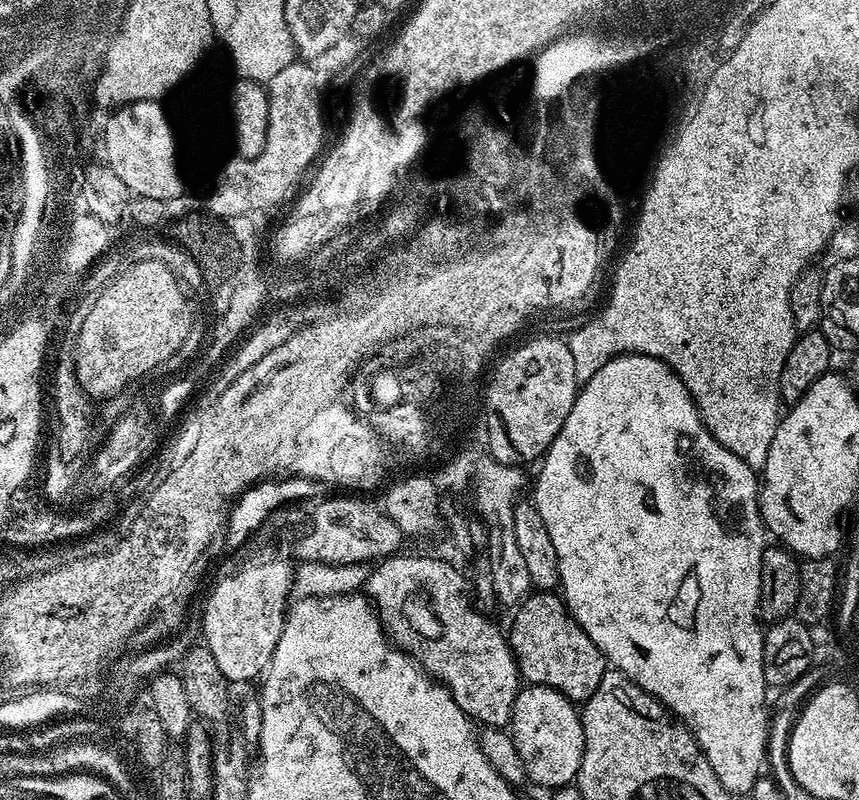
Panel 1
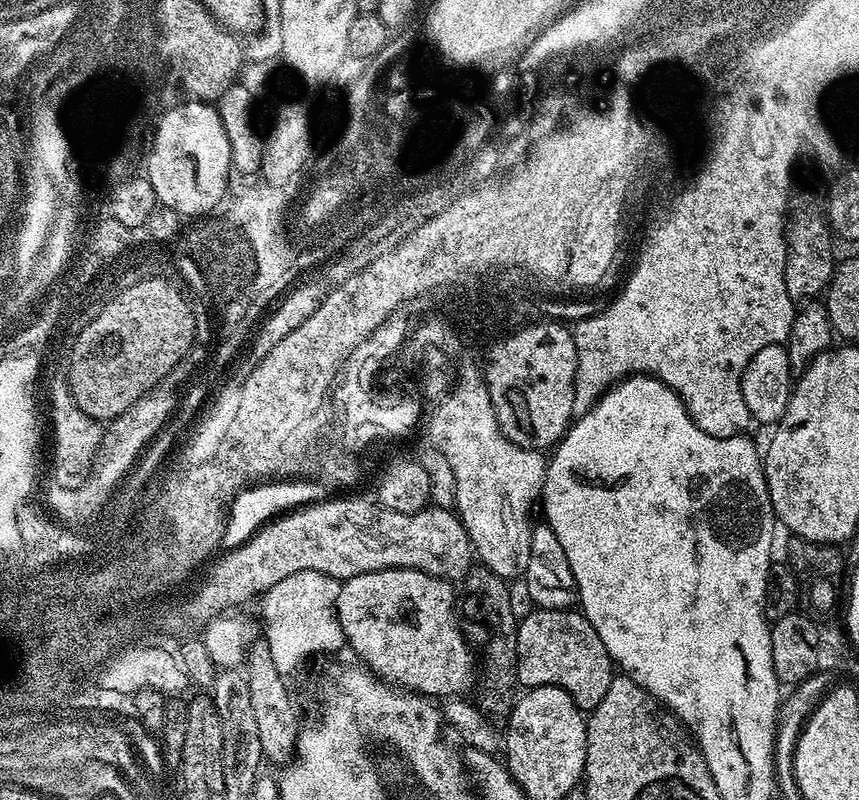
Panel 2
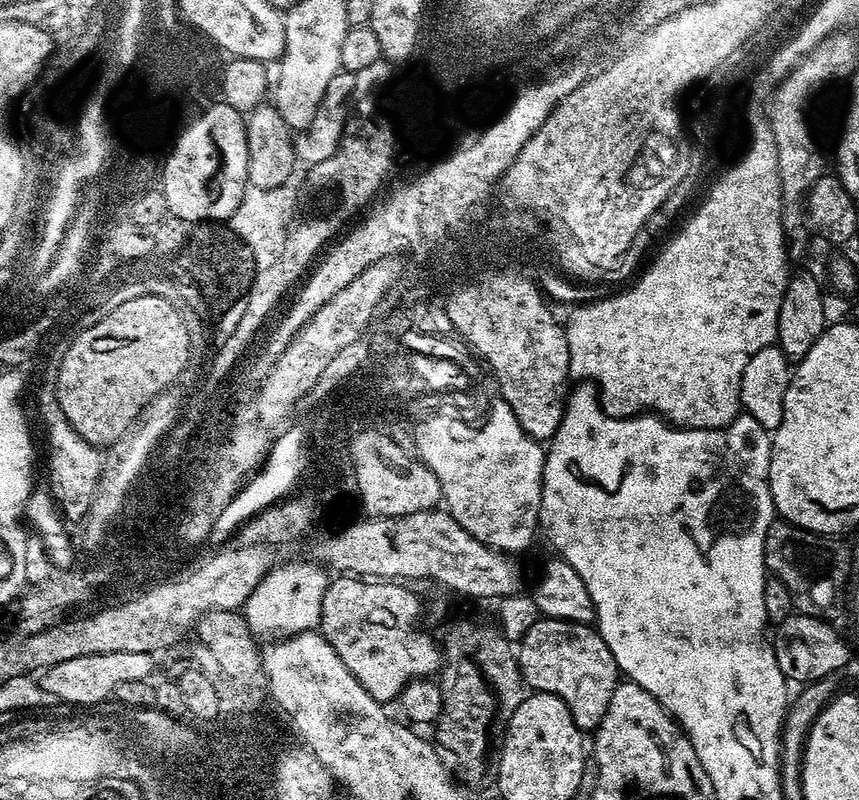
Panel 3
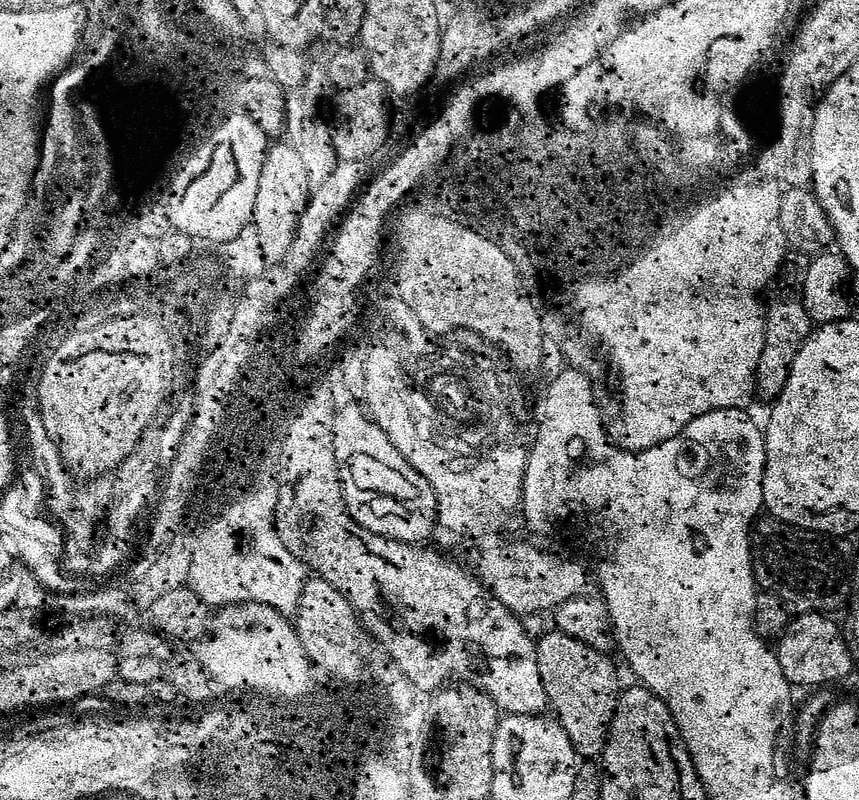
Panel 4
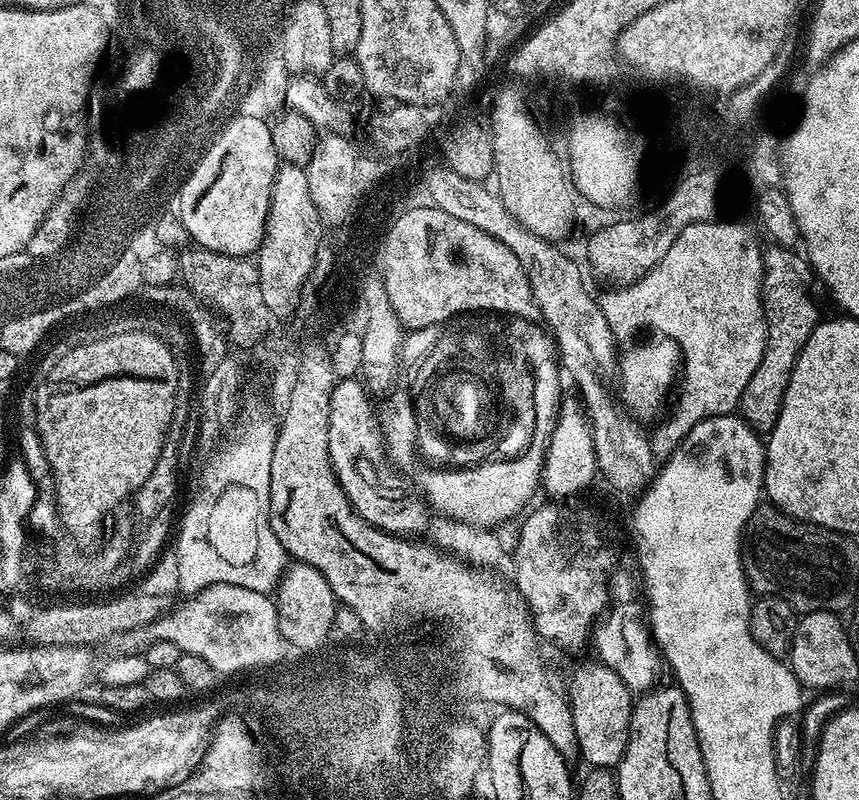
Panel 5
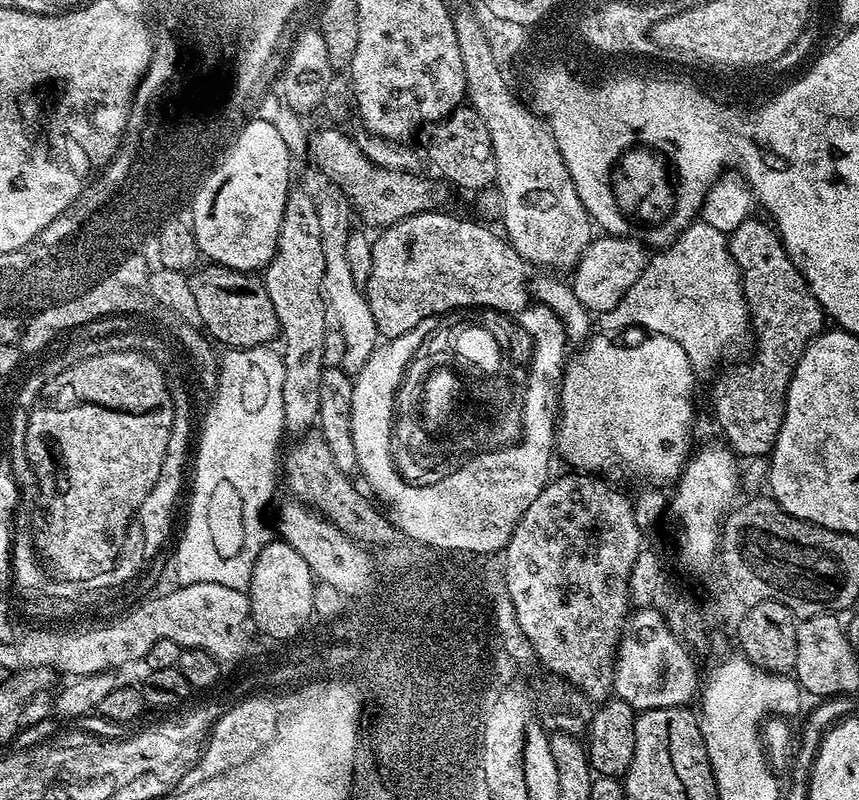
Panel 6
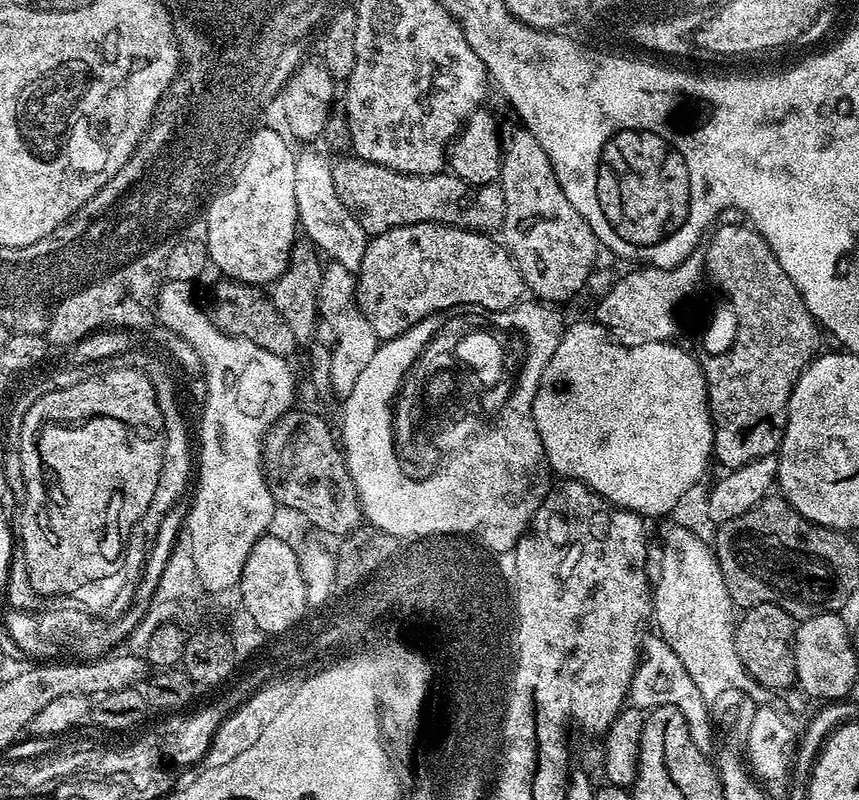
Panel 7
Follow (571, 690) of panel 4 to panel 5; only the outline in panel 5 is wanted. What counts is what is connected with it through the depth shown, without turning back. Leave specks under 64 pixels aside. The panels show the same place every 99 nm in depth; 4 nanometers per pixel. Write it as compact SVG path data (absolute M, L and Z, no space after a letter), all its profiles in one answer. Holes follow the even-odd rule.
M601 662L580 664L571 669L570 680L576 685L572 688L570 705L574 730L578 734L578 746L582 760L592 768L615 769L624 757L628 741L628 726L632 717L634 693L620 680L618 675Z

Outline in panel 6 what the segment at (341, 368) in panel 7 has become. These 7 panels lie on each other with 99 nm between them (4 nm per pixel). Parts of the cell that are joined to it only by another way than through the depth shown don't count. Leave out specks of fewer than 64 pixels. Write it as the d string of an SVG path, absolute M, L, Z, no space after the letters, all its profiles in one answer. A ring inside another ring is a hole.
M332 184L328 186L316 200L319 210L319 232L322 234L322 252L326 261L323 270L323 292L337 329L342 331L346 341L341 368L346 374L354 376L369 361L370 354L378 346L380 335L374 316L370 313L367 295L363 289L356 286L348 262L347 242L352 233L350 216L352 218L354 214L351 203L338 187Z

